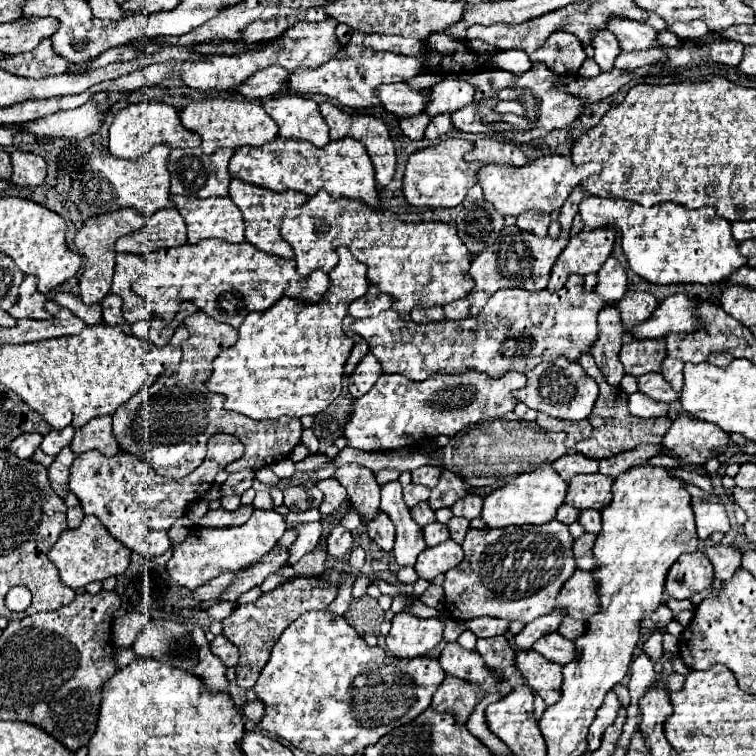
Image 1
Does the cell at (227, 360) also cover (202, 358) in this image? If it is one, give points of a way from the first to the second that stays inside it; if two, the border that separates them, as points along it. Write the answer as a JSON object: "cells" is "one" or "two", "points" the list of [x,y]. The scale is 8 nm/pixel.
{"cells":"two","points":[[239,335],[236,343],[232,347],[223,349],[213,361],[213,372],[209,379],[207,379],[208,387]]}

